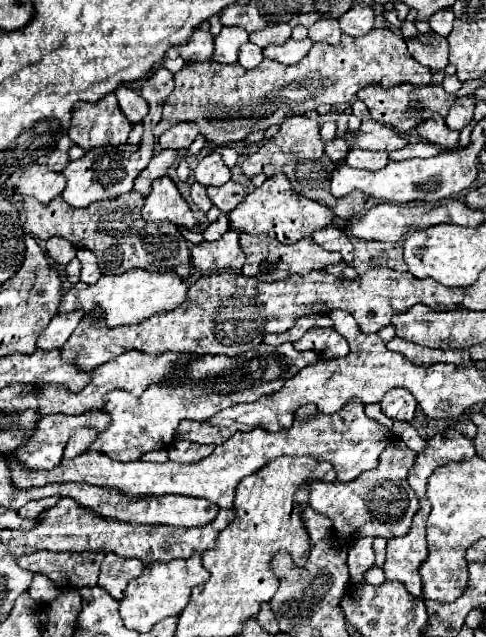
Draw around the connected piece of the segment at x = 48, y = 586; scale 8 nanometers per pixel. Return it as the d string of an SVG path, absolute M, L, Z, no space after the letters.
M34 574L34 580L32 580L30 588L28 588L28 594L38 602L48 604L48 602L54 600L54 596L60 594L60 590L56 588L56 584L52 580L48 580L48 576Z

